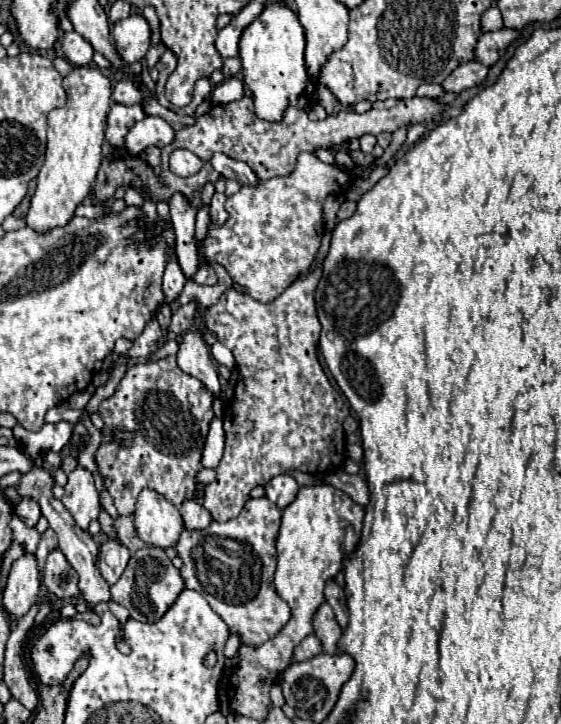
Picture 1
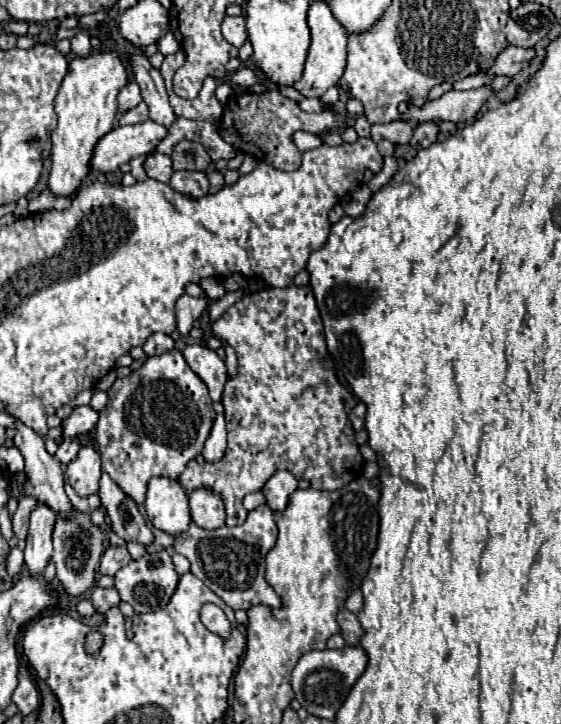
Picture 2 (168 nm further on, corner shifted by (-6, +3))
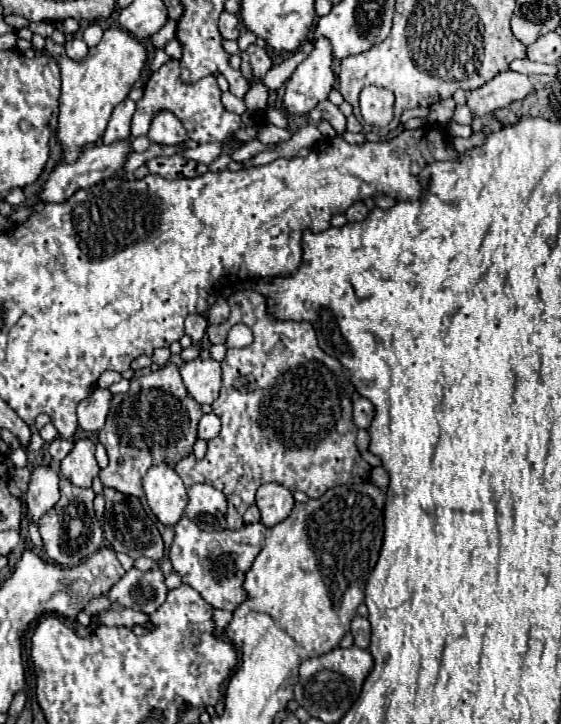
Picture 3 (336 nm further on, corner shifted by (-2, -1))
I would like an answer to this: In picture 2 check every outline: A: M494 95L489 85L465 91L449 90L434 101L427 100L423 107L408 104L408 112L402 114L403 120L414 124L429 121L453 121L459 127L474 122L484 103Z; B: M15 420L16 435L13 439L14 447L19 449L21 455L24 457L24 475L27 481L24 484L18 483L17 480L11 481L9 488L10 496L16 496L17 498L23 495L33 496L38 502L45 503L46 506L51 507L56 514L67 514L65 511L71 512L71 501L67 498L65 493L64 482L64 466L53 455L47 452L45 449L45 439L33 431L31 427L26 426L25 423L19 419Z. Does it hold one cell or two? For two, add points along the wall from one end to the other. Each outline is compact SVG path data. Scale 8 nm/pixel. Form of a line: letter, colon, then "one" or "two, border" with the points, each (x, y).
A: one
B: one

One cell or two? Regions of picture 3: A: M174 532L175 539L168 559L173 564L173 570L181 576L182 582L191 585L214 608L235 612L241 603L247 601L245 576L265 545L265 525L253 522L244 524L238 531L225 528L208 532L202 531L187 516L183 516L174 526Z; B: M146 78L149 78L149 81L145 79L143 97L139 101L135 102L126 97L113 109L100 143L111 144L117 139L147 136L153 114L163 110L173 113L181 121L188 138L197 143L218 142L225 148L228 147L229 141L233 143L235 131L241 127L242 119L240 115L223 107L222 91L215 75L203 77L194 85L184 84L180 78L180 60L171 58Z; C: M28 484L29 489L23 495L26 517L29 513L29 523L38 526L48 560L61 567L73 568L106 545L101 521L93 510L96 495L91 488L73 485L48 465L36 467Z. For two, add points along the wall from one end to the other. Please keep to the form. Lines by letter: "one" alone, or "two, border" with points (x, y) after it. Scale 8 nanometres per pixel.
A: one
B: two, border (136, 102), (129, 125), (129, 135), (131, 137)
C: two, border (60, 475), (59, 497), (39, 520), (39, 525)

